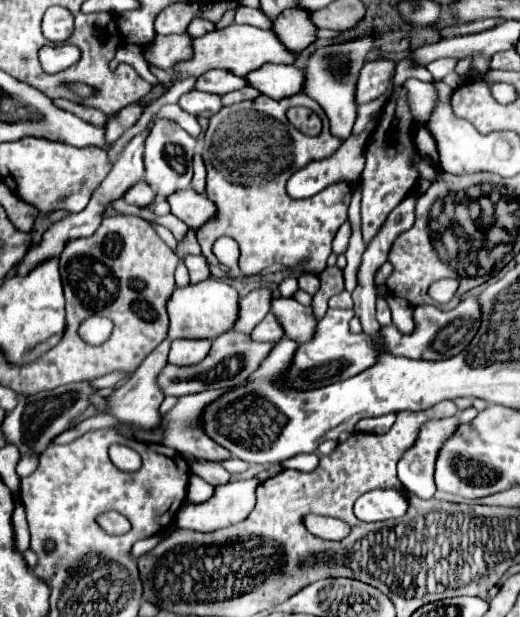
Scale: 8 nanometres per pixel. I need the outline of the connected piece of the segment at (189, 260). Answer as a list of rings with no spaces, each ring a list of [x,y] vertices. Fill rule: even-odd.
[[[186,256],[184,260],[188,272],[190,272],[190,282],[196,284],[200,280],[206,280],[210,276],[210,268],[208,268],[208,262],[204,256]]]

